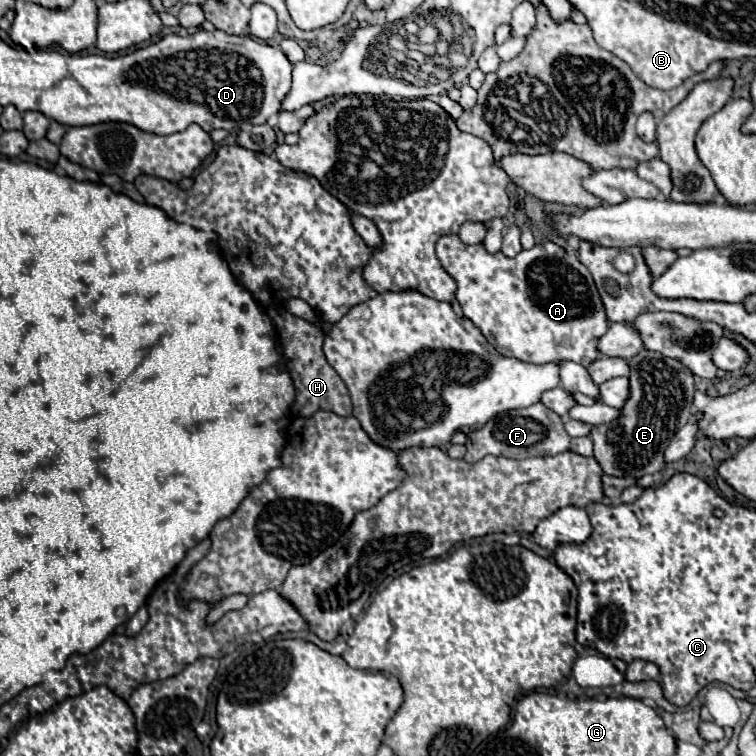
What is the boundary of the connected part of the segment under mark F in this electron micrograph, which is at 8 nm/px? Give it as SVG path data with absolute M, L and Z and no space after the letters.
M537 402L527 408L507 410L493 416L483 428L467 436L467 462L479 462L483 456L505 456L505 458L531 458L531 456L557 456L561 452L575 452L581 456L593 456L593 442L589 436L573 438L565 432L561 416L551 412L545 404Z

